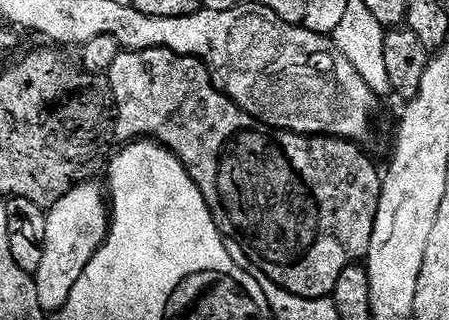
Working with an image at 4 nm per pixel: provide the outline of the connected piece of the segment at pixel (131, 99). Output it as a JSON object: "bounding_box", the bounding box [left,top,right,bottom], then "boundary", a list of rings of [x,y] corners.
{"bounding_box":[106,48,383,300],"boundary":[[[150,48],[149,50],[121,50],[117,58],[113,58],[113,66],[106,73],[107,81],[113,86],[115,99],[115,138],[119,142],[135,142],[146,138],[156,144],[168,148],[185,166],[189,178],[201,190],[205,202],[211,211],[211,217],[219,227],[224,237],[239,240],[261,270],[279,288],[284,288],[289,294],[300,296],[306,300],[326,300],[332,295],[337,286],[337,278],[351,264],[362,261],[369,250],[369,242],[373,238],[373,222],[377,222],[377,206],[383,193],[383,176],[375,169],[375,164],[362,152],[360,145],[354,140],[341,140],[337,136],[303,136],[299,132],[285,132],[281,128],[270,128],[253,118],[245,110],[236,106],[225,92],[220,92],[211,80],[211,71],[195,56],[177,54],[168,48]]]}

